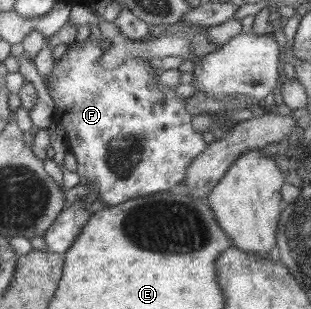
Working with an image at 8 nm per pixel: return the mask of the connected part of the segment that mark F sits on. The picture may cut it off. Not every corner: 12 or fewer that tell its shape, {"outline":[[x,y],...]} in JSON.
{"outline":[[88,36],[48,94],[103,206],[169,191],[205,147],[148,60]]}

